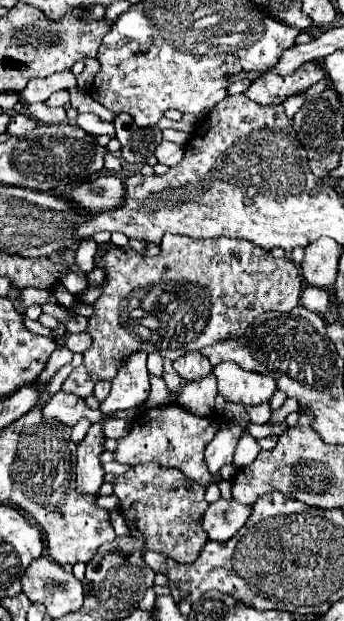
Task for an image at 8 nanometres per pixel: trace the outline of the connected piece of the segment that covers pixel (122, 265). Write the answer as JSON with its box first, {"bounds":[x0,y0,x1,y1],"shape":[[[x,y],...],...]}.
{"bounds":[84,235,302,381],"shape":[[[164,235],[160,253],[156,257],[146,257],[130,247],[114,247],[112,243],[106,251],[94,259],[96,267],[106,269],[104,295],[94,307],[94,315],[88,321],[88,333],[94,343],[92,349],[84,353],[84,365],[94,381],[112,379],[118,373],[118,365],[136,351],[158,351],[164,359],[178,359],[188,351],[198,351],[202,347],[214,345],[222,339],[234,339],[244,335],[246,327],[266,311],[292,311],[300,301],[302,279],[298,267],[292,259],[276,259],[270,251],[256,247],[242,239],[190,239],[180,235]]]}

